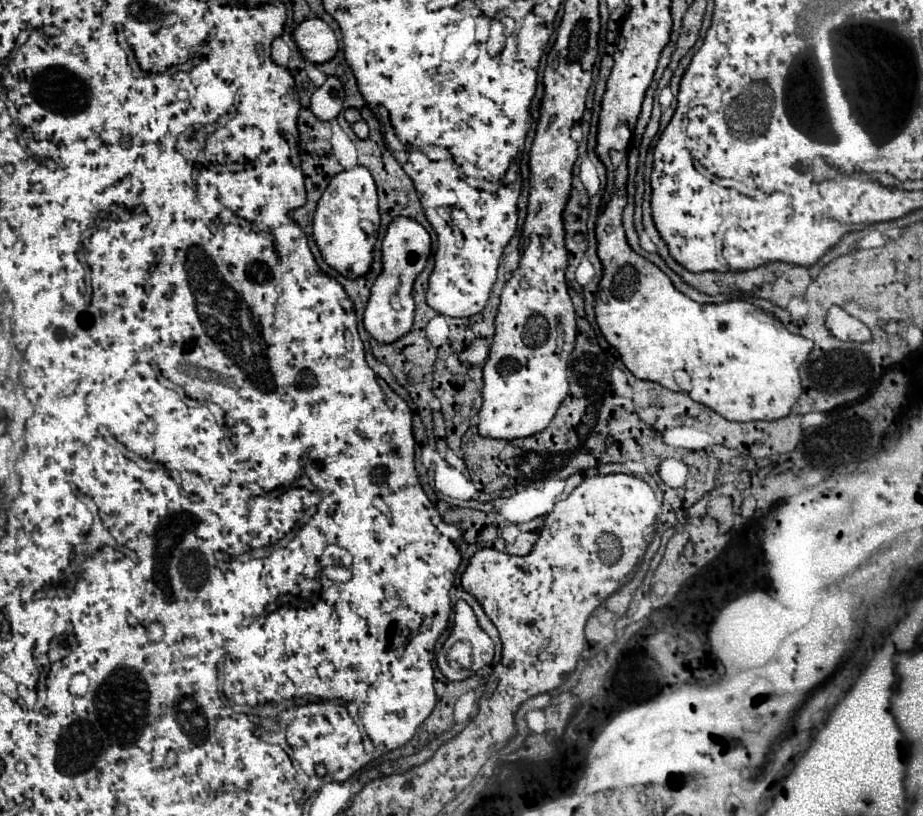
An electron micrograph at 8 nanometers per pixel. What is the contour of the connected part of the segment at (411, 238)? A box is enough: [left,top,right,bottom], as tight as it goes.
[364,218,430,344]

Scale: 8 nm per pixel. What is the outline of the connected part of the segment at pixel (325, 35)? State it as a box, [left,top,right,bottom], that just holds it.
[292,18,338,64]

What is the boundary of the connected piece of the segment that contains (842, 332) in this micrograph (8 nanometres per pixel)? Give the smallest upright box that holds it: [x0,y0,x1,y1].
[826,305,872,342]

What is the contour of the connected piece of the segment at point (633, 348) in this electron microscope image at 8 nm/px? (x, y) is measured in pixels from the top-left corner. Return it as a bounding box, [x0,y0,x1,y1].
[596,248,812,422]

